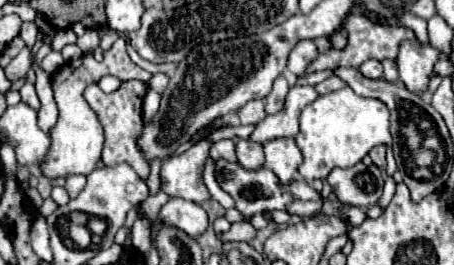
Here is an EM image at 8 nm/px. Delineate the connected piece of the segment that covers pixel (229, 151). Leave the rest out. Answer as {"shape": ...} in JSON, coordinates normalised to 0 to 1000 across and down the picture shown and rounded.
{"shape":[[[509,528],[474,536],[474,543],[465,551],[465,566],[460,566],[460,589],[465,589],[469,604],[496,596],[496,604],[504,604],[504,611],[518,611],[518,604],[522,604],[522,596],[518,596],[518,543],[513,543]]]}

